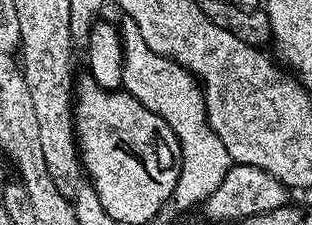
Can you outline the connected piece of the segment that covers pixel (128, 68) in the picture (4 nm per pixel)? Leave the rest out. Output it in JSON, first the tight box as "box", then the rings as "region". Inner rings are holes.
{"box":[121,16,233,208],"region":[[[123,16],[121,20],[123,41],[123,85],[130,96],[136,96],[153,114],[157,114],[173,130],[177,142],[181,146],[181,174],[175,187],[173,204],[179,208],[191,208],[202,205],[204,200],[213,194],[225,182],[233,163],[229,150],[225,150],[221,138],[213,134],[207,124],[207,99],[203,96],[202,87],[187,69],[166,60],[161,54],[148,52],[139,39],[137,22],[133,18]]]}

